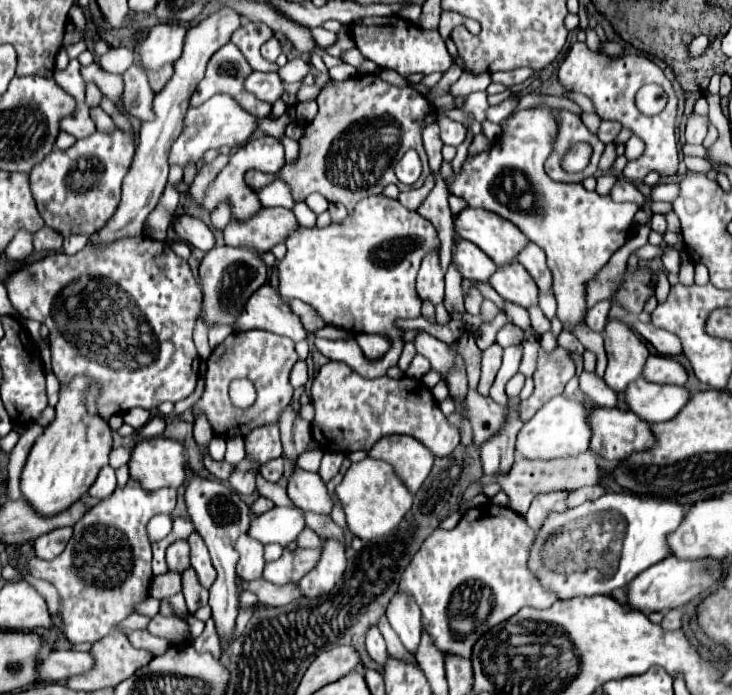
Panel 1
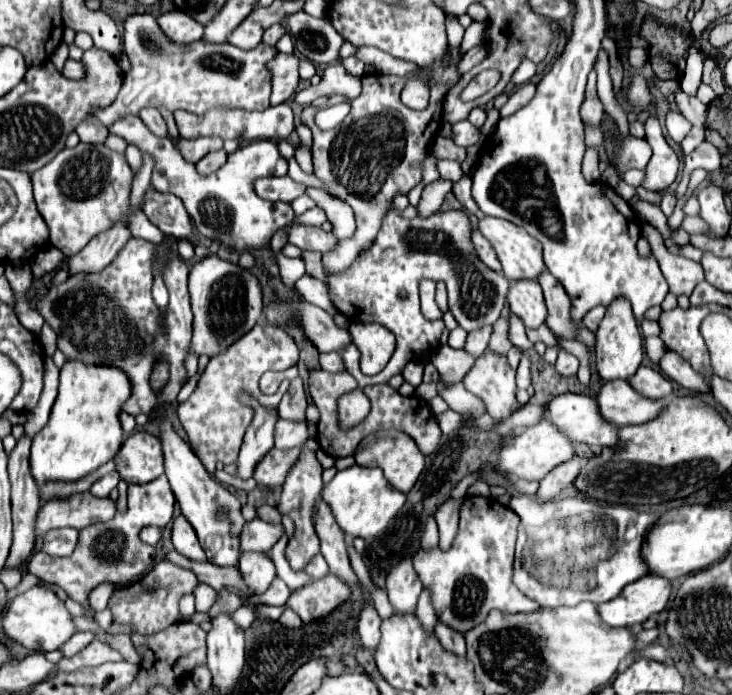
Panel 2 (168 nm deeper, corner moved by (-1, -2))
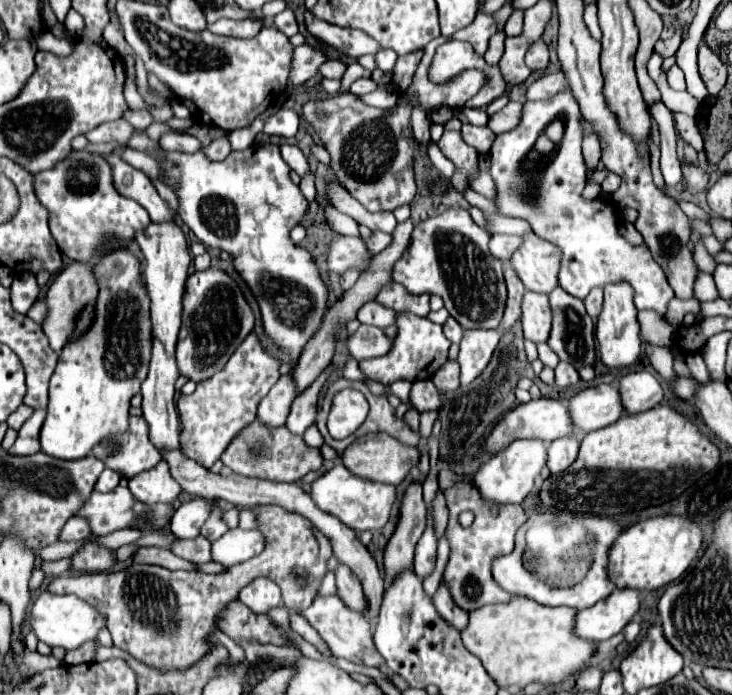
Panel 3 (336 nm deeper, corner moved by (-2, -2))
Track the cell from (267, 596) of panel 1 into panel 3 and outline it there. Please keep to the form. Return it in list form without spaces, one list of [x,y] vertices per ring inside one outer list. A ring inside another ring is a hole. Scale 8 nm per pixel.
[[[138,548],[134,552],[132,560],[138,562],[138,564],[164,566],[168,570],[194,570],[196,568],[192,562],[182,560],[176,554],[172,554],[170,550],[162,550],[162,548]]]

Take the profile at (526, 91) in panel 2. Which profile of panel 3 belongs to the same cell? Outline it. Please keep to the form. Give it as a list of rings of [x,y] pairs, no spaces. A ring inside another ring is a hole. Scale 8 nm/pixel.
[[[554,72],[554,74],[544,74],[542,78],[538,78],[526,92],[528,100],[546,100],[556,96],[558,92],[562,92],[566,88],[566,76],[564,72]]]

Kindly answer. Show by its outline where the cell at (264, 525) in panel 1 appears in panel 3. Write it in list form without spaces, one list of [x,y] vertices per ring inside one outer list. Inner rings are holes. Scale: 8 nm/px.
[[[228,530],[220,540],[212,542],[212,562],[224,568],[236,566],[260,554],[264,548],[264,536],[258,530]]]

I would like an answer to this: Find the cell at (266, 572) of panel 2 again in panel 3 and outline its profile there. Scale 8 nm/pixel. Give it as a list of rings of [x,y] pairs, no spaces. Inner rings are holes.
[[[256,578],[242,592],[240,602],[246,604],[254,614],[268,614],[272,608],[280,606],[280,588],[272,580]]]

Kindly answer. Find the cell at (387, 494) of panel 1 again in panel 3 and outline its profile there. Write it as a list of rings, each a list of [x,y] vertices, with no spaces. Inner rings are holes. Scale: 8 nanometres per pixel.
[[[336,462],[328,472],[324,472],[312,482],[310,498],[322,512],[336,516],[342,524],[346,524],[354,532],[362,532],[362,530],[378,530],[388,522],[392,504],[396,500],[396,488],[390,484],[356,478],[342,462]]]

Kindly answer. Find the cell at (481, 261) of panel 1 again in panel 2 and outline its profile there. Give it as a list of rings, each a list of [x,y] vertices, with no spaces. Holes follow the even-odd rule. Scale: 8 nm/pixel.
[[[473,230],[471,240],[473,240],[473,246],[475,246],[475,252],[477,252],[479,260],[481,260],[487,268],[491,268],[491,270],[495,270],[495,272],[501,272],[501,264],[499,264],[497,256],[495,256],[495,250],[491,248],[491,244],[489,244],[483,236],[479,236],[477,230]]]

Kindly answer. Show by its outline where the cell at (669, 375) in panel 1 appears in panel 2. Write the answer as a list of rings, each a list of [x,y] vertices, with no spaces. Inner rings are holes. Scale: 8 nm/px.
[[[641,366],[629,382],[635,384],[635,388],[639,392],[643,392],[645,396],[651,396],[651,398],[667,398],[673,392],[671,380],[663,372],[659,372],[657,368],[651,368],[651,366]]]

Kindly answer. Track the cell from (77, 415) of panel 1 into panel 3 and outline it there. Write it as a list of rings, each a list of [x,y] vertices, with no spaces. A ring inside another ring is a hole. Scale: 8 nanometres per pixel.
[[[126,246],[122,248],[116,248],[116,250],[110,250],[106,252],[100,262],[94,266],[94,278],[98,282],[98,298],[96,298],[96,304],[94,304],[94,318],[92,318],[92,326],[80,334],[80,338],[72,338],[60,352],[60,358],[58,358],[58,364],[56,364],[56,370],[50,378],[50,402],[48,402],[48,416],[44,420],[44,426],[40,430],[40,444],[42,444],[42,452],[48,452],[50,456],[56,456],[56,458],[62,458],[62,460],[76,460],[76,458],[84,458],[92,452],[92,448],[96,444],[100,444],[102,440],[108,440],[112,438],[114,434],[120,434],[120,432],[126,432],[128,428],[128,410],[130,410],[130,398],[134,394],[140,392],[140,386],[142,382],[146,380],[146,374],[148,374],[148,364],[150,364],[150,354],[152,354],[152,324],[150,324],[150,296],[148,296],[148,288],[146,288],[146,282],[142,278],[142,272],[140,272],[140,260],[128,252]]]

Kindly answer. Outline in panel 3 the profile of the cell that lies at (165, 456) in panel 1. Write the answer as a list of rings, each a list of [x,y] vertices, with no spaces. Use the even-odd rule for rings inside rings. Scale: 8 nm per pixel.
[[[130,416],[130,426],[124,434],[116,436],[120,450],[116,454],[108,454],[102,450],[96,456],[106,464],[106,468],[116,470],[120,476],[132,478],[144,470],[154,468],[162,454],[156,450],[156,446],[148,438],[148,424],[142,416]]]

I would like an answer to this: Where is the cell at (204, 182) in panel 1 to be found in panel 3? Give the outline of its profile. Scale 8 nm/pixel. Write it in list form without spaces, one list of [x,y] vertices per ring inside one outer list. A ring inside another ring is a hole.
[[[216,138],[212,140],[212,144],[204,150],[204,154],[210,158],[210,160],[224,160],[228,154],[230,154],[230,140],[228,138]]]

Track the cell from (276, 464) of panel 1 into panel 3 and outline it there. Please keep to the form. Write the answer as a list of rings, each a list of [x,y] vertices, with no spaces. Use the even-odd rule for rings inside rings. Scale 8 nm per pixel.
[[[254,420],[246,428],[234,436],[234,440],[228,444],[224,454],[220,456],[222,464],[228,466],[234,474],[242,474],[248,478],[262,478],[262,480],[272,480],[272,482],[296,482],[308,472],[316,472],[322,468],[324,458],[320,454],[320,448],[308,446],[302,440],[302,436],[292,434],[286,426],[280,428],[268,428],[260,424],[260,420]]]

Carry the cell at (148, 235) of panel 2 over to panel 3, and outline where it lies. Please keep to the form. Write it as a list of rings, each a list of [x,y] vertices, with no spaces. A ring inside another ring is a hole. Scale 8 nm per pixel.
[[[72,152],[56,168],[36,174],[34,190],[50,212],[50,230],[60,252],[78,262],[90,262],[100,242],[110,238],[118,242],[134,240],[136,230],[144,230],[150,224],[148,212],[138,202],[114,190],[108,162],[88,152]]]

